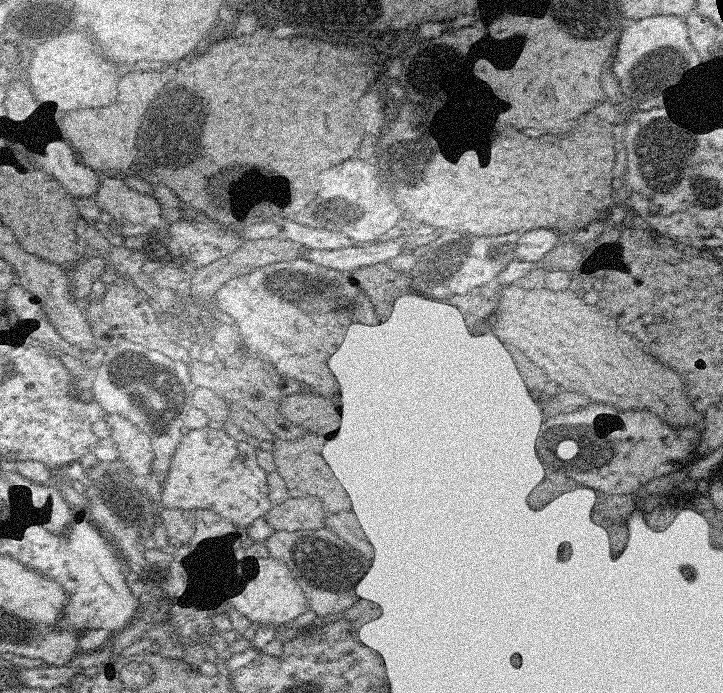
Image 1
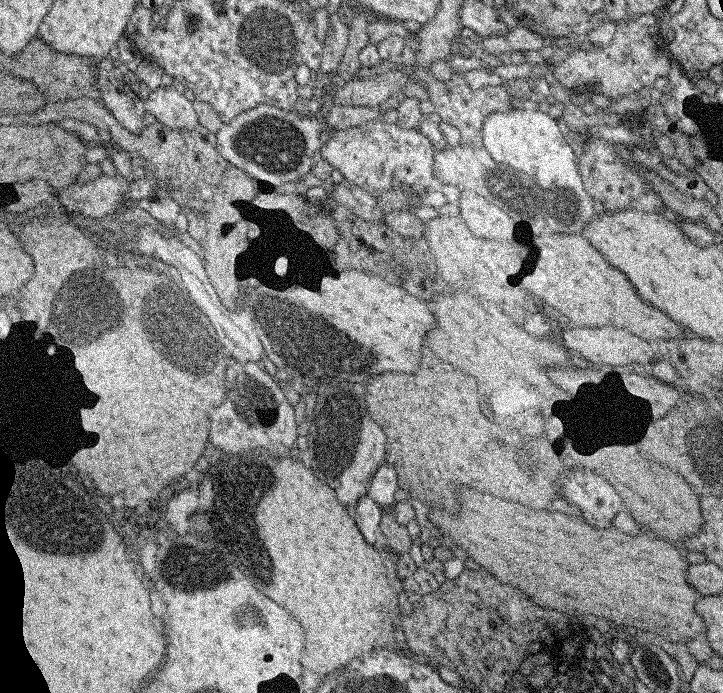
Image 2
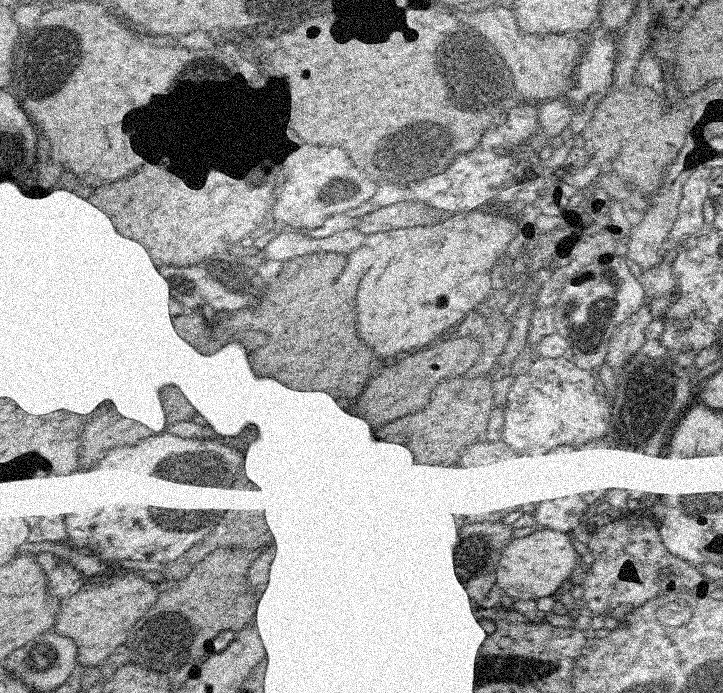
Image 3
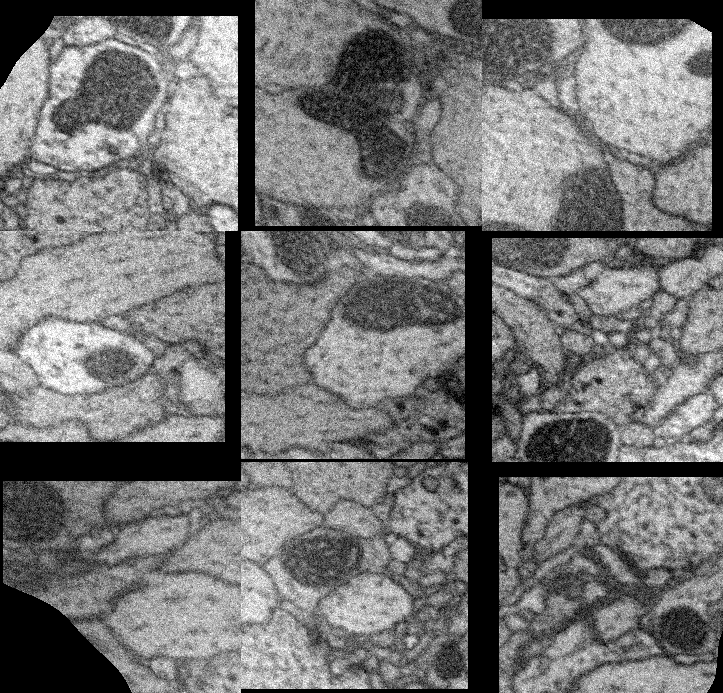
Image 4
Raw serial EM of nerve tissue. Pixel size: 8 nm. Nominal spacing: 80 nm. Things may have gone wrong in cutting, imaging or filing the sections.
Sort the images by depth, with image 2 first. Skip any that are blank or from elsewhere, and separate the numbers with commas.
2, 4, 1, 3

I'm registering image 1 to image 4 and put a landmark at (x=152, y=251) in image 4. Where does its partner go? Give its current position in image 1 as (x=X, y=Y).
(x=567, y=328)

